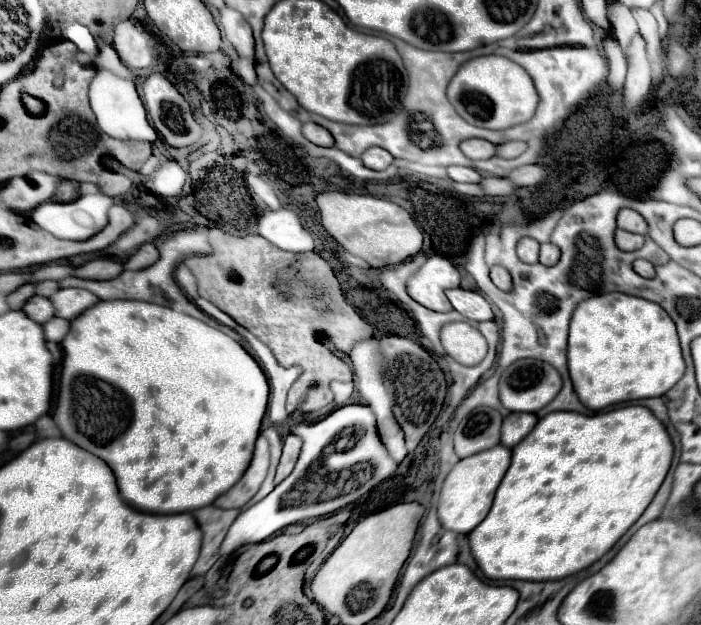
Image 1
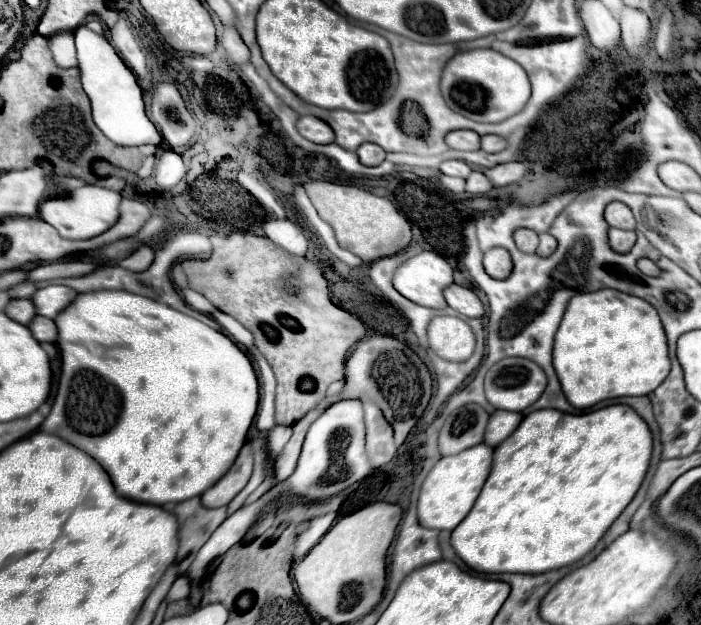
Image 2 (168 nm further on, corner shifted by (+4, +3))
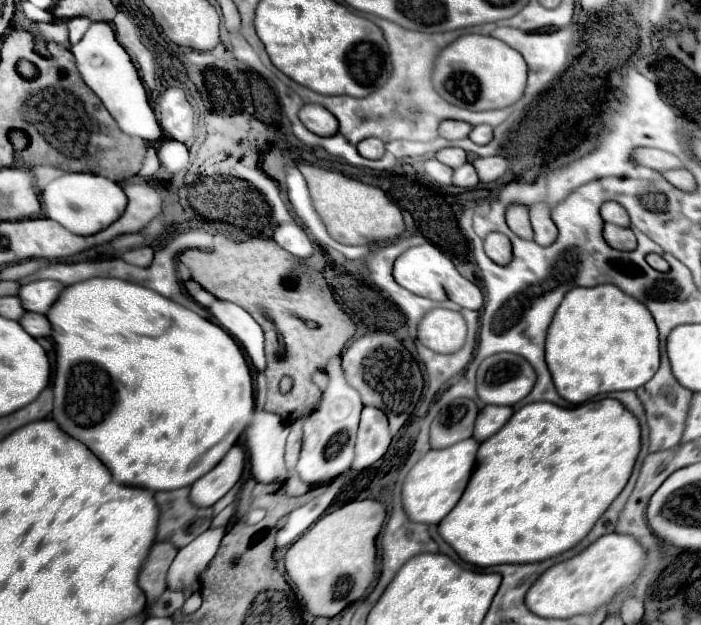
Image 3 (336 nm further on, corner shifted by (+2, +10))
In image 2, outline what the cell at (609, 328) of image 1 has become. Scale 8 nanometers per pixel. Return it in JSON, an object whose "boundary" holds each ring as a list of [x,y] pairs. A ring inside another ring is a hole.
{"boundary":[[[616,289],[578,293],[570,299],[554,337],[552,363],[566,399],[578,409],[604,399],[648,395],[670,373],[666,333],[656,309]]]}

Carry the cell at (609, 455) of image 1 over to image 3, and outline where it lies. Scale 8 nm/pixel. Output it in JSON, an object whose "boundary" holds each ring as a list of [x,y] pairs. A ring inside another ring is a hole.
{"boundary":[[[602,398],[602,400],[580,404],[576,408],[560,408],[560,406],[550,404],[550,402],[526,404],[514,412],[514,416],[508,420],[508,424],[500,432],[496,432],[492,438],[488,438],[486,442],[480,444],[478,462],[476,462],[472,480],[468,482],[468,488],[466,488],[464,496],[460,498],[460,502],[456,504],[456,508],[438,526],[438,532],[458,552],[458,556],[464,562],[470,562],[476,566],[528,564],[528,562],[540,562],[540,560],[558,556],[562,552],[570,550],[572,546],[576,546],[582,538],[586,538],[586,534],[594,528],[598,518],[608,510],[608,506],[614,502],[614,498],[624,490],[624,486],[626,486],[626,482],[634,470],[638,454],[640,454],[640,422],[620,400]]]}

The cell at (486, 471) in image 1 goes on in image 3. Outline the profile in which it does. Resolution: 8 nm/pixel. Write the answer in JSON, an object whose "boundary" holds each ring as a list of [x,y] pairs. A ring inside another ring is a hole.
{"boundary":[[[474,438],[456,442],[454,446],[448,446],[444,450],[430,450],[406,476],[404,488],[402,488],[402,502],[408,518],[412,522],[422,524],[440,524],[444,516],[456,506],[460,496],[464,494],[470,476],[476,466],[476,452],[480,448],[480,442]]]}

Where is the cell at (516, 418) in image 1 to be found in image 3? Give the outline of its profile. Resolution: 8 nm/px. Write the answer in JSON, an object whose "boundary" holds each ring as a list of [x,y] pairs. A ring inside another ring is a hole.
{"boundary":[[[486,406],[480,410],[480,416],[476,418],[476,432],[472,438],[478,442],[488,440],[494,436],[514,414],[514,408],[510,406]]]}

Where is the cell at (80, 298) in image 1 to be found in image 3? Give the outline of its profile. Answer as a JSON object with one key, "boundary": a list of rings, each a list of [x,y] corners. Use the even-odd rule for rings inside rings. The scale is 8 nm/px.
{"boundary":[[[38,280],[38,282],[30,282],[22,286],[18,292],[18,298],[22,300],[28,312],[46,314],[62,290],[64,290],[64,284],[56,280]]]}

